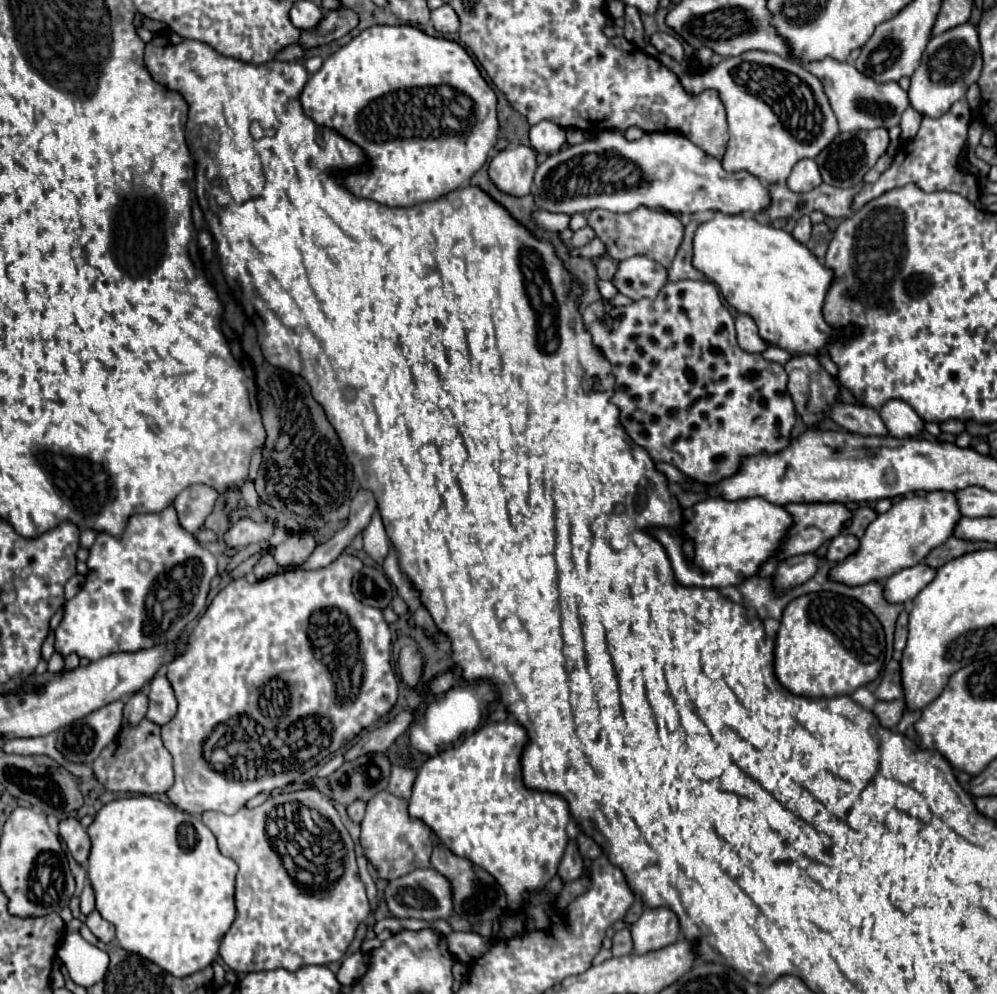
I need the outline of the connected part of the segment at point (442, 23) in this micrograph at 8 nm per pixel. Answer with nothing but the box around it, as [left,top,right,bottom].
[431,4,459,34]

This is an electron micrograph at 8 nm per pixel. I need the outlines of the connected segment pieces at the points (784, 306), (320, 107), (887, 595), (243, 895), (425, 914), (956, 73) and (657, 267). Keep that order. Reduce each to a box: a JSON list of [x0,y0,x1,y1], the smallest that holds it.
[[693,212,833,354],[299,26,499,206],[883,562,935,604],[203,790,369,972],[385,868,453,920],[909,22,981,118],[611,256,667,300]]

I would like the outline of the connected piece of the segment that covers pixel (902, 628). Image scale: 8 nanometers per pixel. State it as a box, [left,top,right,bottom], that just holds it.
[895,610,907,650]

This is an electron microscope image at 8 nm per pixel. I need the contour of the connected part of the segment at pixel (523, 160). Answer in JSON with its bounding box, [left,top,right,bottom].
[489,146,537,196]

